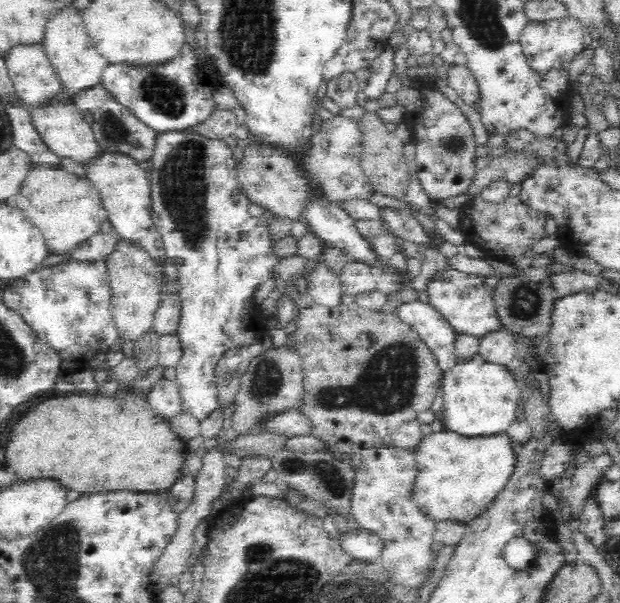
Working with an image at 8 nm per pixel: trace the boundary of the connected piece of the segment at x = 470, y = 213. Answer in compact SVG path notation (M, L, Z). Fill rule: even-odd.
M478 195L460 209L459 230L464 235L465 243L476 245L484 256L517 259L542 239L542 235L546 233L545 217L546 213L526 205L519 196L508 196L502 203L494 203Z

